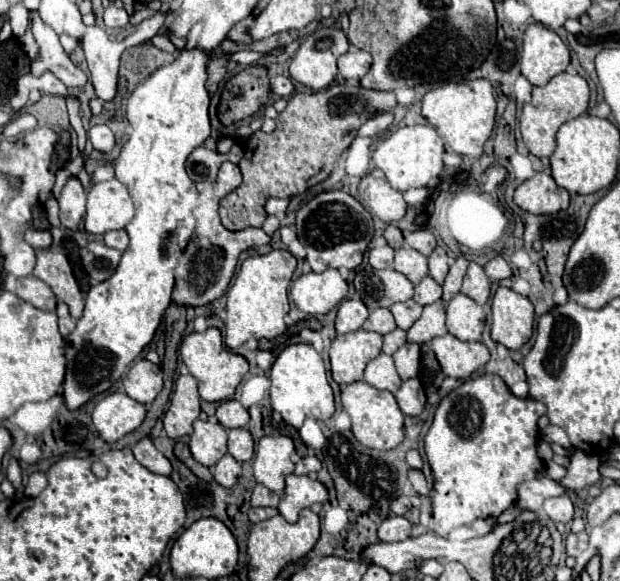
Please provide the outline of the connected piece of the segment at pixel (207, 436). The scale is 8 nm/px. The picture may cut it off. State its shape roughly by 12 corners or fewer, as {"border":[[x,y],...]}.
{"border":[[196,419],[188,447],[214,467],[226,455],[226,429]]}

